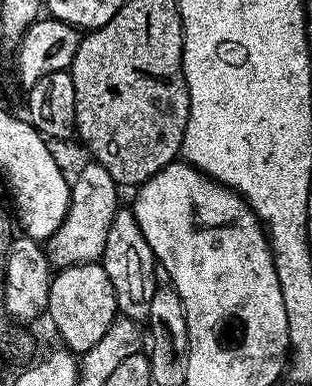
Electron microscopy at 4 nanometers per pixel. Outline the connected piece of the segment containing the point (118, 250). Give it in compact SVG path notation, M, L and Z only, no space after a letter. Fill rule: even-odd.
M120 208L115 211L109 236L105 240L101 265L105 272L109 272L109 284L113 284L113 292L117 296L119 314L140 324L146 323L149 303L152 302L157 289L157 263L155 253L149 248L149 240L145 240L141 228L135 222L134 209Z

